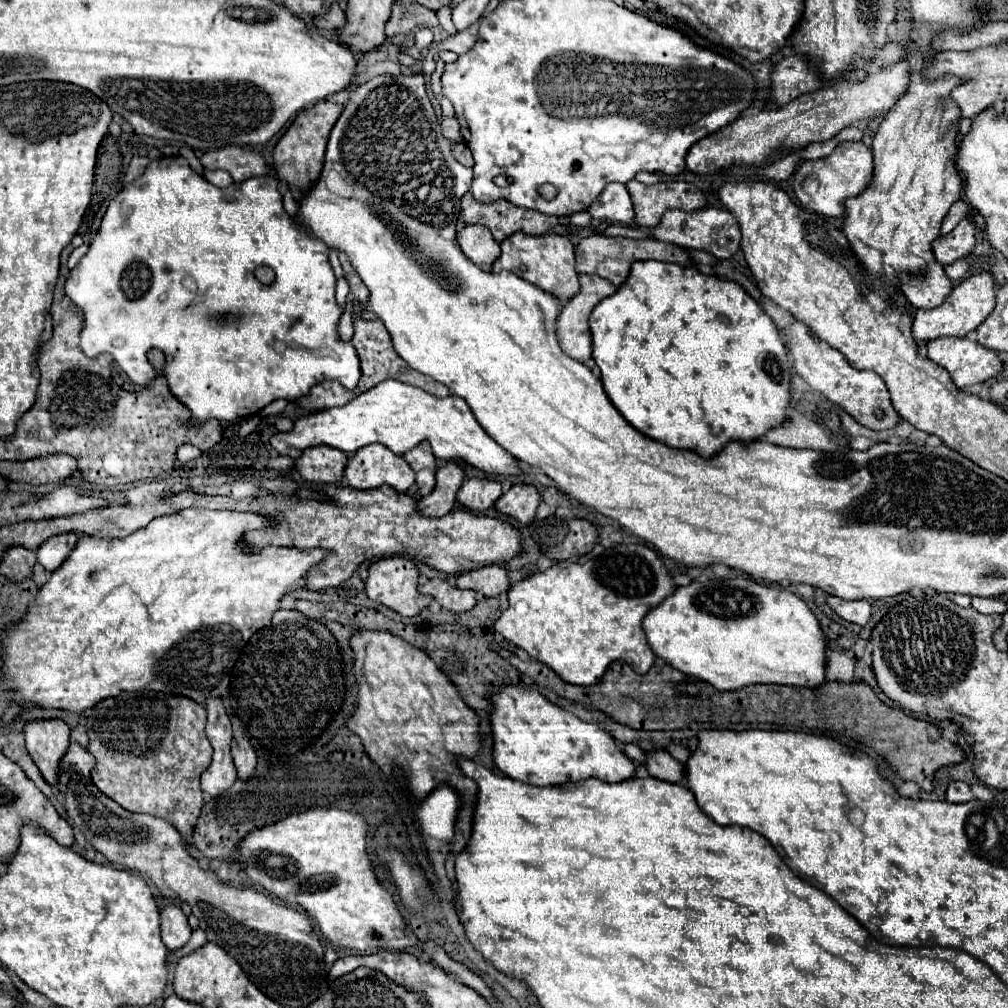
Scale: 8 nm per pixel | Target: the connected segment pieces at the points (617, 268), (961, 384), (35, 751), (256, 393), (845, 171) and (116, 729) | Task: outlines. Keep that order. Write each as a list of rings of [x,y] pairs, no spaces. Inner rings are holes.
[[[591,235],[581,239],[577,245],[577,273],[589,273],[589,275],[599,275],[607,281],[611,281],[615,287],[623,285],[625,279],[629,277],[631,263],[633,261],[667,261],[667,263],[677,263],[677,265],[691,265],[689,253],[673,243],[663,243],[655,239],[627,239],[627,237],[605,237],[605,235]]]
[[[937,337],[937,339],[931,339],[927,343],[927,357],[931,361],[935,361],[937,365],[945,367],[951,373],[951,379],[959,389],[995,379],[1003,371],[1003,361],[997,357],[997,353],[993,349],[987,349],[987,347],[983,347],[975,341],[969,341],[967,337]]]
[[[61,719],[33,721],[25,725],[27,751],[51,787],[59,785],[59,763],[67,753],[69,733],[69,727]]]
[[[177,155],[177,156],[172,156],[172,157],[161,157],[161,159],[155,159],[155,161],[151,161],[151,163],[149,163],[149,165],[147,165],[147,169],[145,169],[145,173],[143,173],[143,175],[141,175],[141,177],[139,177],[139,179],[135,179],[135,181],[133,181],[133,183],[131,183],[131,185],[127,185],[127,187],[125,187],[125,189],[123,189],[123,191],[121,191],[121,193],[119,193],[119,195],[117,195],[117,197],[115,197],[115,199],[113,199],[113,201],[111,201],[111,205],[109,205],[109,209],[107,209],[107,213],[105,213],[105,217],[103,217],[103,221],[101,221],[101,227],[99,227],[99,233],[97,233],[97,235],[95,235],[95,239],[93,239],[93,243],[91,243],[91,247],[89,247],[89,251],[87,251],[87,255],[85,255],[85,257],[83,257],[83,259],[81,259],[81,261],[79,261],[79,263],[77,263],[77,267],[75,267],[75,269],[71,269],[71,273],[69,273],[69,277],[67,277],[67,283],[65,283],[65,293],[67,293],[67,297],[69,297],[69,299],[71,299],[71,301],[73,301],[73,303],[75,303],[75,305],[77,305],[77,307],[79,307],[79,309],[81,309],[81,311],[83,311],[83,315],[85,315],[85,327],[83,327],[83,331],[81,331],[81,349],[83,349],[83,353],[85,353],[85,355],[87,355],[87,357],[97,357],[97,355],[101,355],[101,353],[111,353],[111,355],[113,355],[113,357],[115,357],[115,361],[117,361],[117,363],[119,363],[119,367],[121,367],[121,369],[123,369],[123,371],[125,371],[125,373],[127,373],[127,375],[129,375],[129,379],[131,379],[131,381],[133,381],[133,383],[137,383],[137,385],[147,385],[147,383],[149,383],[149,381],[151,381],[151,379],[153,379],[153,377],[155,377],[155,375],[157,375],[157,371],[155,371],[155,369],[153,369],[153,367],[151,367],[151,363],[149,363],[149,361],[147,361],[147,351],[149,351],[149,349],[153,349],[153,347],[157,347],[157,349],[161,349],[161,351],[163,351],[163,353],[165,353],[165,369],[163,369],[163,371],[161,371],[161,373],[163,373],[163,375],[165,375],[165,379],[167,379],[167,383],[169,383],[169,391],[171,391],[171,393],[173,393],[173,395],[175,395],[175,397],[177,397],[177,399],[179,399],[179,401],[181,401],[181,403],[183,403],[183,405],[185,405],[185,407],[189,407],[189,409],[191,409],[191,413],[193,413],[193,415],[195,415],[195,417],[197,417],[197,419],[221,419],[221,421],[235,421],[235,419],[244,419],[244,418],[246,418],[246,417],[249,417],[249,416],[251,416],[251,415],[253,415],[253,414],[256,414],[256,413],[258,413],[258,412],[259,412],[259,411],[260,411],[260,410],[261,410],[261,409],[263,409],[263,407],[265,407],[265,405],[269,405],[269,403],[271,403],[271,401],[275,401],[275,399],[287,399],[287,401],[295,401],[295,399],[299,399],[299,397],[303,397],[303,395],[307,395],[307,393],[309,393],[309,389],[311,389],[311,387],[313,387],[313,385],[317,385],[317,383],[320,383],[320,382],[321,382],[321,381],[324,381],[324,380],[329,380],[329,379],[337,379],[337,380],[338,380],[338,381],[339,381],[339,382],[340,382],[340,383],[341,383],[341,385],[343,385],[343,387],[345,387],[345,389],[355,389],[355,385],[357,385],[357,381],[359,381],[359,377],[361,377],[361,369],[359,369],[359,357],[357,357],[357,353],[355,353],[355,347],[353,347],[353,345],[351,345],[351,343],[349,343],[349,341],[341,341],[341,337],[339,337],[339,319],[341,319],[341,315],[343,315],[343,309],[341,309],[341,307],[339,307],[339,305],[337,305],[337,301],[335,301],[335,275],[333,275],[333,269],[331,269],[331,265],[329,265],[329,259],[327,259],[327,251],[329,251],[329,249],[327,249],[327,245],[325,245],[325,243],[323,243],[323,241],[321,241],[321,239],[319,239],[319,237],[315,237],[315,235],[311,235],[311,233],[309,233],[309,231],[307,231],[307,229],[305,229],[305,227],[299,227],[299,225],[297,225],[297,223],[295,223],[295,221],[293,221],[293,219],[291,219],[291,217],[289,217],[289,215],[287,215],[287,213],[285,213],[285,209],[283,209],[283,197],[281,197],[281,193],[279,193],[279,191],[277,191],[277,183],[279,183],[279,181],[277,181],[277,179],[275,179],[275,177],[269,177],[269,175],[265,175],[265,177],[253,177],[253,179],[247,179],[247,181],[243,181],[243,183],[233,183],[233,185],[229,185],[229,187],[225,187],[225,189],[219,189],[219,187],[215,187],[215,185],[211,185],[211,183],[209,183],[209,181],[207,181],[207,179],[205,179],[205,177],[201,177],[201,175],[199,175],[199,173],[195,173],[195,171],[193,171],[193,169],[191,169],[191,167],[189,167],[189,163],[187,163],[187,159],[185,159],[185,157],[181,157],[181,155]],[[259,265],[269,265],[269,267],[271,267],[271,269],[273,269],[273,271],[275,271],[275,281],[273,281],[273,283],[271,283],[271,285],[261,285],[261,283],[259,283],[259,281],[257,281],[257,279],[255,279],[255,275],[253,275],[253,271],[255,271],[255,269],[257,269],[257,267],[259,267]],[[187,275],[191,275],[191,277],[193,277],[193,279],[195,279],[195,283],[197,283],[197,293],[195,293],[195,301],[191,301],[191,303],[189,303],[189,305],[187,305],[187,307],[171,307],[171,309],[167,309],[167,315],[159,315],[159,313],[155,313],[155,311],[157,311],[157,307],[155,307],[155,305],[157,305],[157,301],[165,301],[165,299],[173,299],[173,297],[175,297],[175,293],[177,293],[177,289],[179,289],[179,287],[181,287],[181,281],[183,281],[183,279],[185,279],[185,277],[187,277]]]
[[[863,141],[841,143],[829,157],[805,161],[795,173],[793,191],[803,207],[809,207],[815,213],[827,217],[845,217],[845,199],[851,195],[859,195],[859,191],[867,187],[867,179],[871,179],[871,167],[873,167],[873,151]],[[809,175],[815,175],[817,178]]]
[[[153,691],[125,693],[123,697],[99,703],[95,709],[85,713],[85,727],[91,739],[89,753],[93,753],[97,759],[91,781],[101,793],[111,797],[123,809],[133,813],[151,813],[155,817],[167,819],[187,839],[193,833],[203,807],[199,777],[209,767],[213,753],[211,743],[205,737],[205,719],[205,707],[199,707],[195,701]]]

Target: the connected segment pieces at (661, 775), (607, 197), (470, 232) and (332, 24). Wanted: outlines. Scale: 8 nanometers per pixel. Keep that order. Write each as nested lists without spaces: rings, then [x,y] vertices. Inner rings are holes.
[[[655,751],[647,755],[647,765],[649,775],[661,781],[669,781],[669,783],[681,783],[685,779],[685,767],[673,759],[669,753],[665,751]]]
[[[609,183],[597,201],[589,207],[591,217],[595,219],[609,219],[609,221],[619,221],[619,223],[633,223],[633,203],[631,197],[625,189],[625,185],[619,183]]]
[[[467,225],[457,235],[461,251],[483,271],[491,271],[493,261],[501,255],[499,243],[483,225]]]
[[[331,3],[331,9],[327,13],[321,13],[317,15],[313,21],[311,21],[317,29],[325,29],[325,31],[335,31],[339,29],[343,23],[345,23],[345,13],[339,9],[337,3]]]

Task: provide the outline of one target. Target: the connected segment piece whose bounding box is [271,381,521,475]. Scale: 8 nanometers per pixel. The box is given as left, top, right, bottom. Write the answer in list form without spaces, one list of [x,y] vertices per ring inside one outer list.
[[[383,381],[379,387],[361,393],[351,403],[335,409],[327,409],[315,415],[305,415],[295,421],[293,431],[277,433],[271,437],[271,445],[277,453],[289,455],[293,459],[299,457],[299,451],[315,445],[327,445],[347,455],[353,455],[357,449],[381,443],[391,449],[395,455],[403,455],[411,449],[411,443],[429,441],[433,455],[441,461],[467,463],[479,471],[493,475],[519,475],[521,469],[517,459],[497,445],[477,423],[469,405],[449,395],[445,399],[433,397],[423,389],[411,387],[401,381]]]

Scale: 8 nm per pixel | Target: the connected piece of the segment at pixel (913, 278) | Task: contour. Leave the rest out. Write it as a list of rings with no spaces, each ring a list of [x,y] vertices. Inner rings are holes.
[[[937,261],[927,263],[921,275],[899,275],[901,291],[917,309],[933,309],[951,293],[951,281]]]

